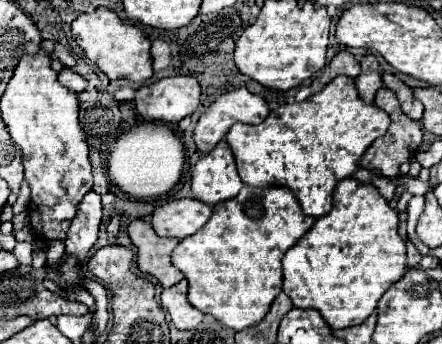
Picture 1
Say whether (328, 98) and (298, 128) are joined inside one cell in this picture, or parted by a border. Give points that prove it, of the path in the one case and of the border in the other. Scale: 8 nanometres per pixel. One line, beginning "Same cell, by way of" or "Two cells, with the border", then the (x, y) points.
Same cell, by way of (316, 119)

